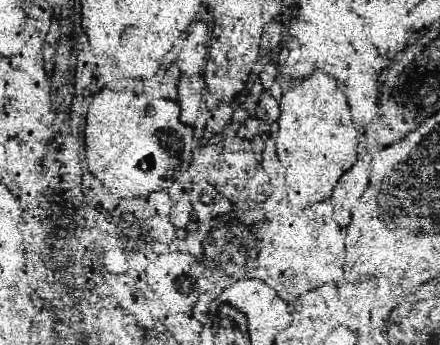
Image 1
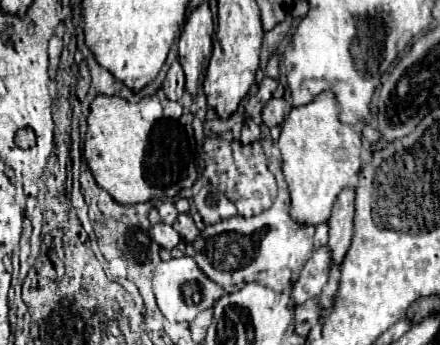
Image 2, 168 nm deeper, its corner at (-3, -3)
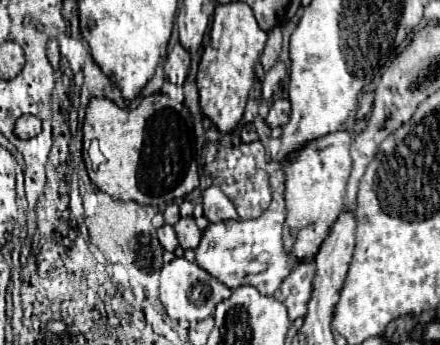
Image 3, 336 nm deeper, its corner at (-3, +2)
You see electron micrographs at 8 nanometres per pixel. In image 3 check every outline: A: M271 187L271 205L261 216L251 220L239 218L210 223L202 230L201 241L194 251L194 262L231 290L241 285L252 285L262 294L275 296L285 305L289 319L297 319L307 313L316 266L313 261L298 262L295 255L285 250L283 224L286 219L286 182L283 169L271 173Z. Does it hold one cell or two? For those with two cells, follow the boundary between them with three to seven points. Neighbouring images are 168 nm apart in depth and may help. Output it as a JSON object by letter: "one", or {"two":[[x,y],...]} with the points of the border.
{"A":{"two":[[298,262],[278,286],[273,293],[274,295]]}}

